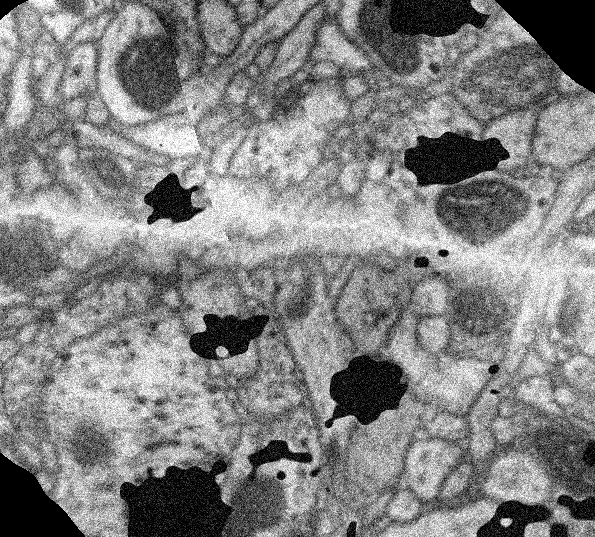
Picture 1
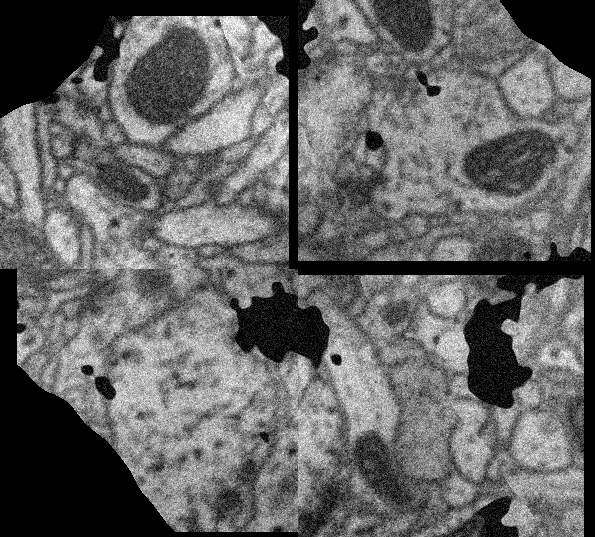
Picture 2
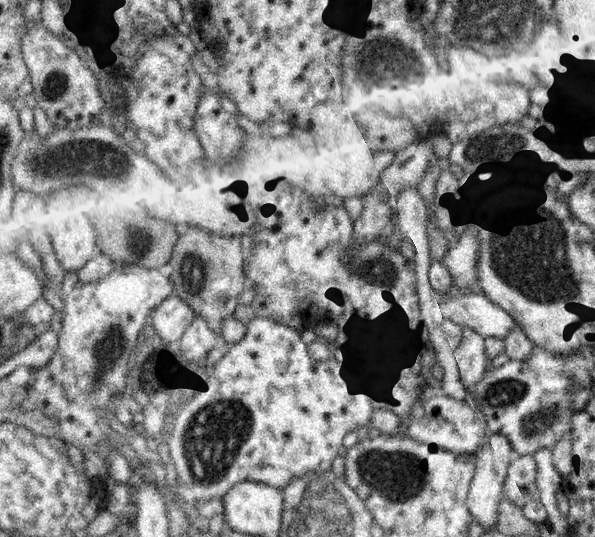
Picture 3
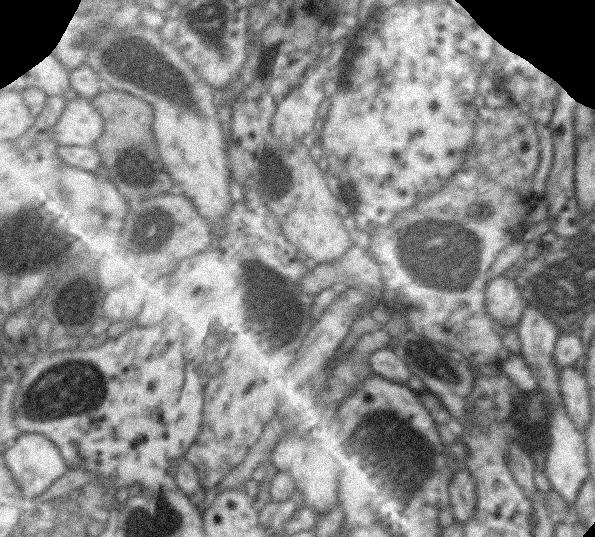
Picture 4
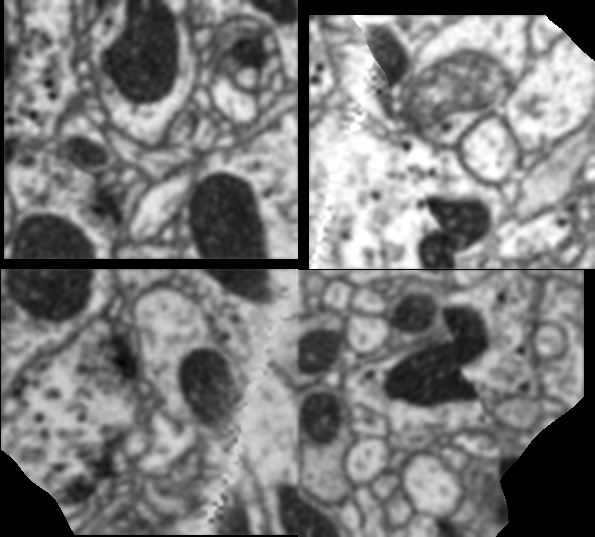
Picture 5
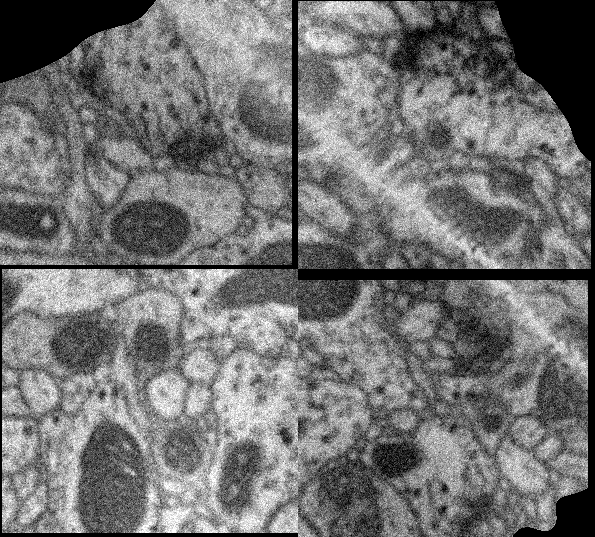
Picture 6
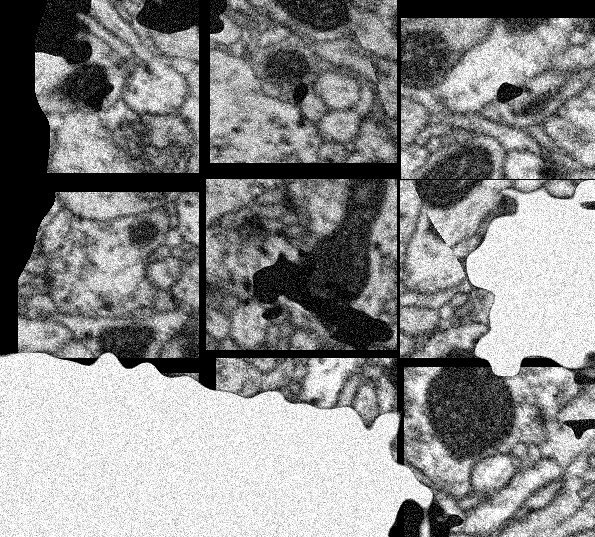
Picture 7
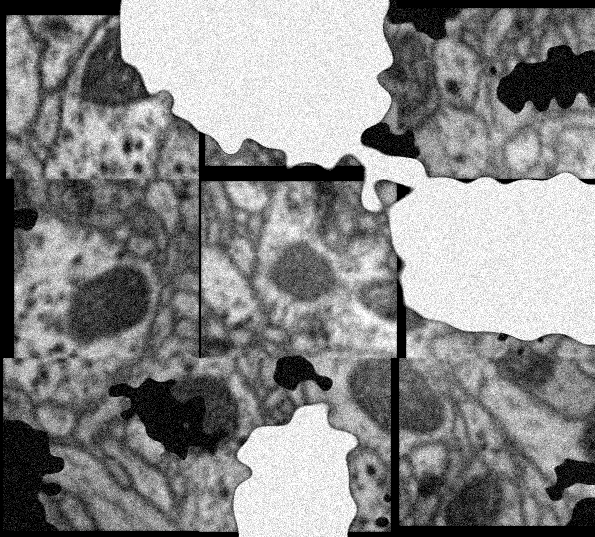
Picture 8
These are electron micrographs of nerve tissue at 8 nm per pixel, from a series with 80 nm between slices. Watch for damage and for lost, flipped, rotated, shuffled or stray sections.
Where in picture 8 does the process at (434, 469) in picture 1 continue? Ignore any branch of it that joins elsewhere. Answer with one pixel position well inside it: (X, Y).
(578, 354)

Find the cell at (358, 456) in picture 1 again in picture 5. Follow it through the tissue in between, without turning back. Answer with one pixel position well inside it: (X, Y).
(323, 413)

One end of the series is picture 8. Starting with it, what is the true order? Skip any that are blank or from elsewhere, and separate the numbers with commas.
8, 7, 6, 5, 4, 3, 2, 1

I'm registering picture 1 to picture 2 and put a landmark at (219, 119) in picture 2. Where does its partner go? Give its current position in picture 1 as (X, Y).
(194, 96)

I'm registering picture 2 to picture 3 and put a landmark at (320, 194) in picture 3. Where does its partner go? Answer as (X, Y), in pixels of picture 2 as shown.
(297, 288)

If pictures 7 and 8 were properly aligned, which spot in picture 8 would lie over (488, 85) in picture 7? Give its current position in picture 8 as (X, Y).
(506, 417)

